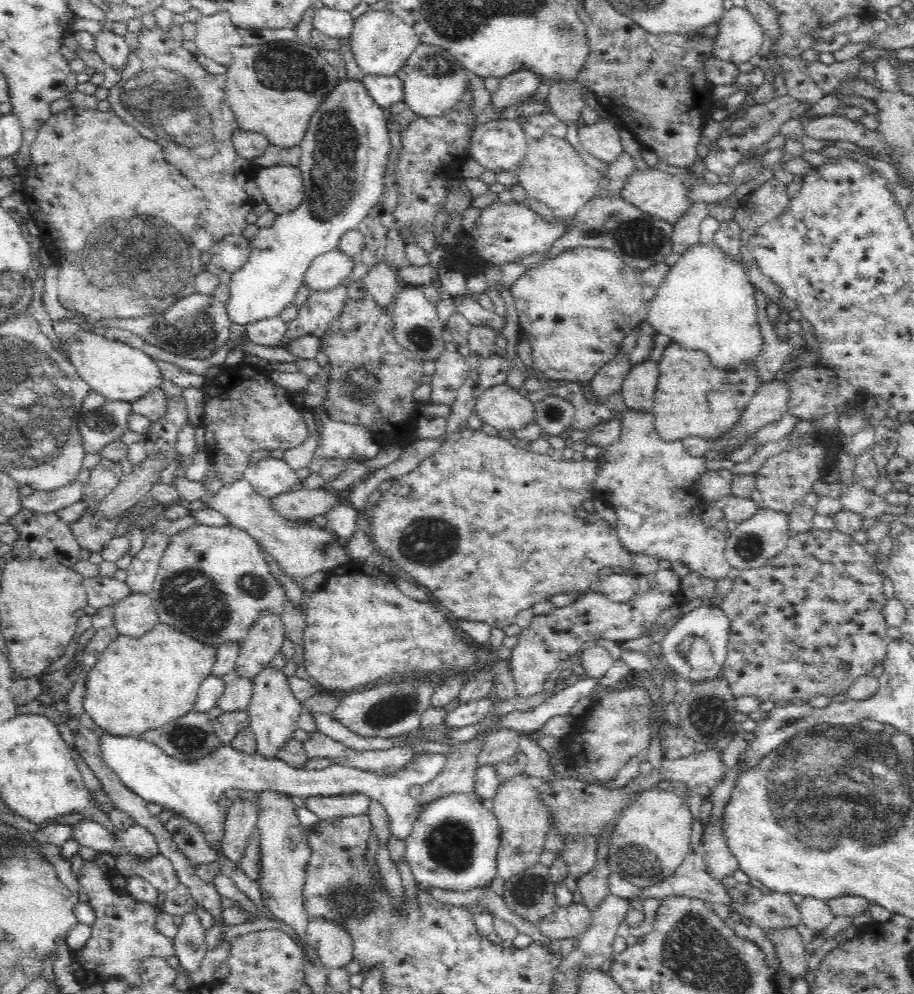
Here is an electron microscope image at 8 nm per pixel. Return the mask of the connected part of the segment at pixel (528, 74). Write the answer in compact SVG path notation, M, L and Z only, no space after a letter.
M521 67L519 70L506 74L499 81L499 89L491 95L495 106L504 106L504 104L512 104L516 98L520 98L522 94L534 92L539 84L546 79L547 76L530 67Z

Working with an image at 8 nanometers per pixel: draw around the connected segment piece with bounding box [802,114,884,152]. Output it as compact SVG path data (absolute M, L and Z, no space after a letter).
M830 114L808 117L802 122L802 134L816 140L850 141L860 147L867 147L884 152L882 139L876 131L865 128L859 122L847 117L838 117Z

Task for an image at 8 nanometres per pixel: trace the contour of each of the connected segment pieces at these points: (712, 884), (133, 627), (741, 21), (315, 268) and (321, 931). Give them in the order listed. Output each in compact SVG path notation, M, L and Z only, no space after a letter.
M694 852L686 855L675 874L646 887L641 899L657 897L662 900L671 895L689 895L704 899L712 905L722 903L731 906L736 902L730 896L730 890L722 884L722 879L714 878L708 872L702 853Z
M131 592L115 604L113 625L120 635L138 636L158 623L150 594Z
M733 5L720 18L714 55L738 65L745 63L759 52L764 36L765 30L752 12Z
M336 248L314 259L305 282L310 290L328 290L347 283L354 269L354 257Z
M309 922L305 940L317 962L325 968L340 969L353 960L353 942L349 934L332 922Z

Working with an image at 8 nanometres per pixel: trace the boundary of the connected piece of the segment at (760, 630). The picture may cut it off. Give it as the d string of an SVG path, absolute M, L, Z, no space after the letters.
M836 527L832 530L812 528L792 535L788 540L787 548L780 554L772 556L764 566L741 569L740 574L733 580L730 592L723 598L721 603L721 609L730 617L731 633L727 659L720 677L729 685L734 698L756 696L756 699L761 702L766 700L772 702L778 700L803 702L820 695L833 697L836 694L845 694L846 690L849 690L858 678L870 674L875 666L882 665L887 655L889 642L892 639L888 635L889 624L886 622L883 611L888 598L884 595L882 589L883 578L876 569L874 559L864 545L854 541L853 536L840 532Z

